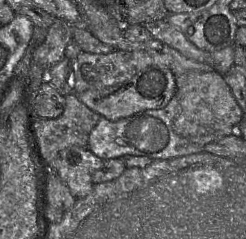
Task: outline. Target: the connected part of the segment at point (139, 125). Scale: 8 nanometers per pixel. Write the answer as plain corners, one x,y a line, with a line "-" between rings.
174,96
162,109
146,110
118,121
109,121
100,117
90,132
87,148
102,160
124,156
145,156
151,160
165,160
204,152
204,146
220,139
215,136
184,138
173,130
173,122
178,113
178,101

